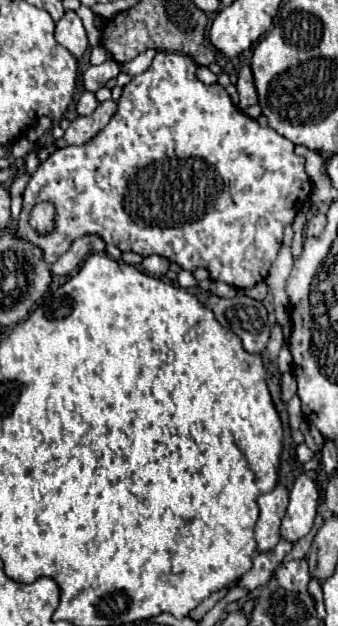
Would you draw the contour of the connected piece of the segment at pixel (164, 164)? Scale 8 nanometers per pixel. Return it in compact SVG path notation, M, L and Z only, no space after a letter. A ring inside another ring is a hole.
M159 51L155 55L151 67L141 75L135 75L123 87L123 93L117 101L119 103L117 113L113 115L113 119L109 121L107 127L103 127L91 141L87 141L83 145L69 145L69 147L55 149L37 167L37 171L31 175L31 179L27 183L27 189L23 193L23 209L21 209L21 215L19 215L17 235L23 235L25 239L31 239L31 243L43 247L43 255L47 255L47 263L53 265L57 261L57 257L63 255L75 239L79 239L87 233L93 233L93 235L103 237L105 243L117 245L121 251L133 251L133 253L139 253L143 257L161 255L161 257L167 257L171 263L181 265L187 271L193 271L197 267L207 267L209 273L211 273L211 279L229 283L237 289L253 287L255 283L263 281L263 275L267 275L269 267L275 261L277 251L281 247L285 225L295 219L295 203L299 201L299 205L303 205L311 197L313 181L305 173L305 159L295 155L291 141L287 141L283 135L279 135L271 127L259 127L259 123L255 119L247 117L237 105L231 103L229 93L219 83L205 85L203 81L197 79L195 71L197 71L197 65L189 55ZM43 201L49 201L49 203L55 205L55 227L49 233L39 233L39 231L35 231L33 227L27 225L27 213L31 213L31 209L37 203L43 203Z

